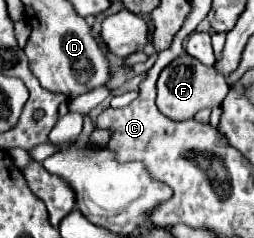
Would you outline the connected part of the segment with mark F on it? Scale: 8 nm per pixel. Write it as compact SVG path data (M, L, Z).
M181 54L173 60L157 80L157 108L171 120L193 118L201 108L219 106L229 92L227 76L219 74L215 68L207 68L189 54Z

